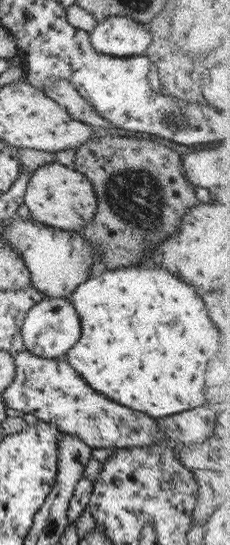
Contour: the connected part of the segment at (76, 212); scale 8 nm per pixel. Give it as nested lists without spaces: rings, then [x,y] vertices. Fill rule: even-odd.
[[[53,161],[44,163],[30,174],[22,202],[28,209],[29,217],[56,230],[72,232],[92,221],[96,197],[90,181],[82,173]]]

